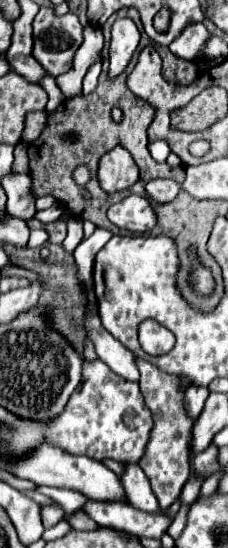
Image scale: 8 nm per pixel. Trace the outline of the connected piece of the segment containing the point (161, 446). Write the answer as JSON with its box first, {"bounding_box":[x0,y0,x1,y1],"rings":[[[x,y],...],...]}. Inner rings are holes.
{"bounding_box":[135,359,193,511],"rings":[[[135,359],[135,361],[139,361],[139,373],[141,373],[139,385],[145,397],[145,405],[151,409],[151,415],[155,417],[155,427],[151,429],[151,437],[143,453],[143,461],[139,461],[139,467],[145,471],[147,479],[151,481],[151,489],[159,501],[159,507],[165,511],[181,495],[183,485],[191,477],[189,441],[191,441],[193,419],[189,419],[183,409],[183,391],[179,391],[177,377],[163,373],[149,361],[143,359]]]}

